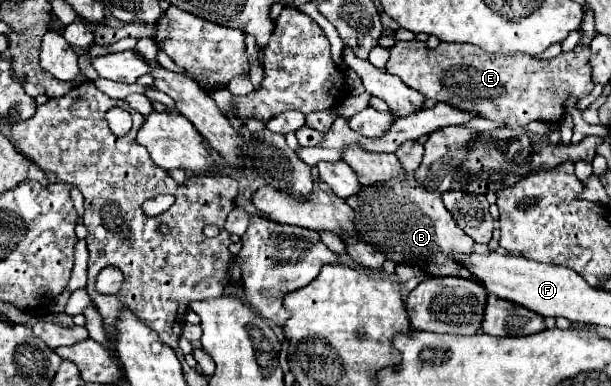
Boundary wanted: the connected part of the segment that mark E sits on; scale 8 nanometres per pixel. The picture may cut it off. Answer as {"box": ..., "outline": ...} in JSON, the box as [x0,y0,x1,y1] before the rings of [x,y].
{"box":[386,41,594,129],"outline":[[[398,41],[390,49],[390,59],[386,63],[386,73],[398,75],[408,87],[420,91],[428,99],[444,101],[450,105],[456,105],[458,109],[480,109],[486,119],[500,121],[510,129],[526,127],[530,121],[546,121],[556,123],[566,113],[566,99],[568,95],[574,95],[578,99],[586,97],[594,85],[592,85],[592,69],[588,65],[590,49],[578,45],[570,53],[560,53],[554,59],[542,61],[530,55],[492,55],[486,53],[474,45],[468,43],[440,43],[436,49],[428,49],[420,41]]]}

